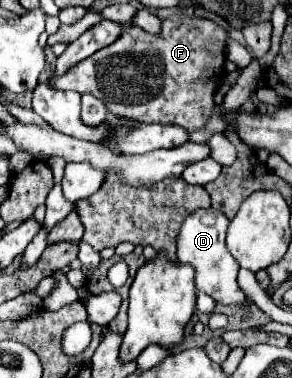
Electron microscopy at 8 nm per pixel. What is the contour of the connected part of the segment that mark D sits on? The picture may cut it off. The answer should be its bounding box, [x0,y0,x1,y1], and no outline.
[177,207,245,304]

